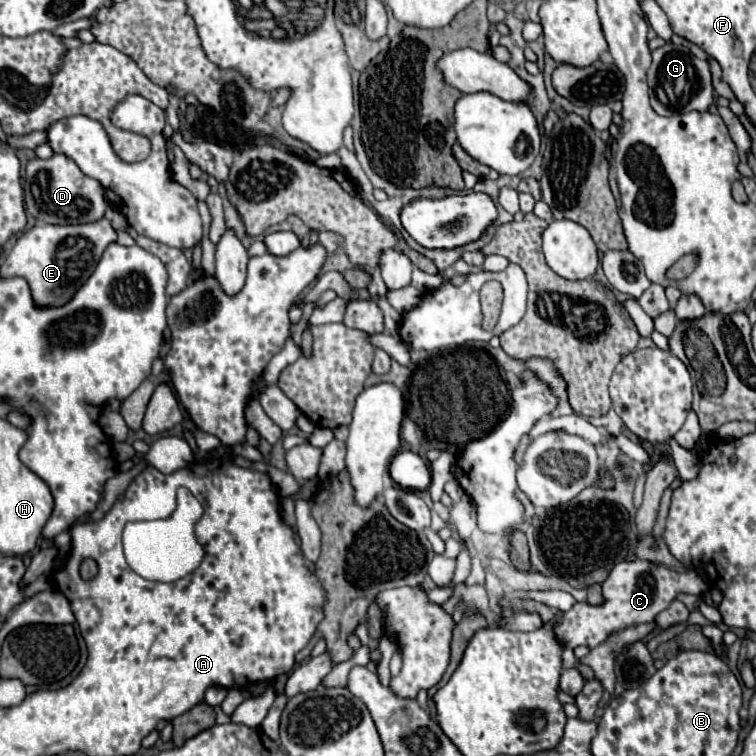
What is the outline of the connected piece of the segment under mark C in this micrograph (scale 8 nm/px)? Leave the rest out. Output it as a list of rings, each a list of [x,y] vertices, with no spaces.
[[[620,561],[608,575],[608,579],[602,583],[602,597],[604,601],[600,605],[588,605],[588,603],[574,603],[570,613],[564,613],[562,623],[554,629],[556,637],[566,647],[598,647],[602,645],[610,635],[622,633],[624,629],[640,623],[652,623],[654,617],[664,611],[678,593],[704,593],[708,589],[708,581],[700,571],[688,569],[684,573],[670,571],[668,567],[660,563],[648,563],[648,561]]]

